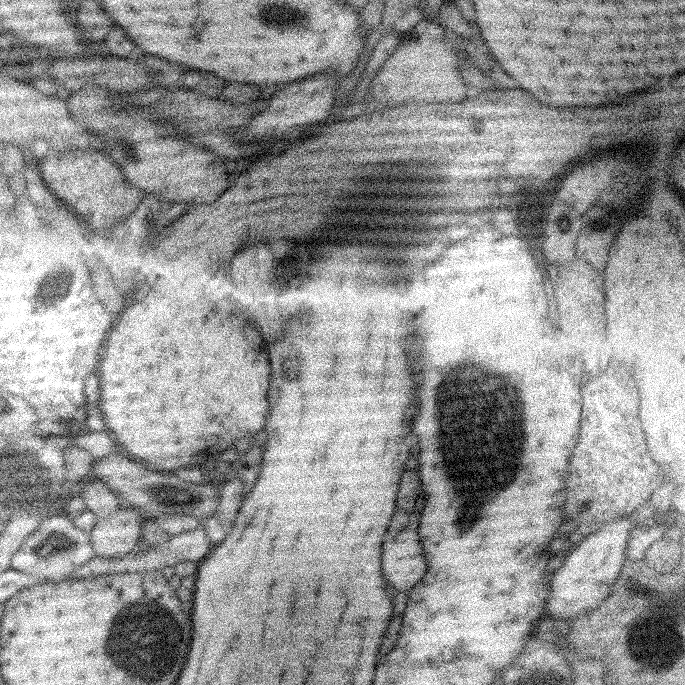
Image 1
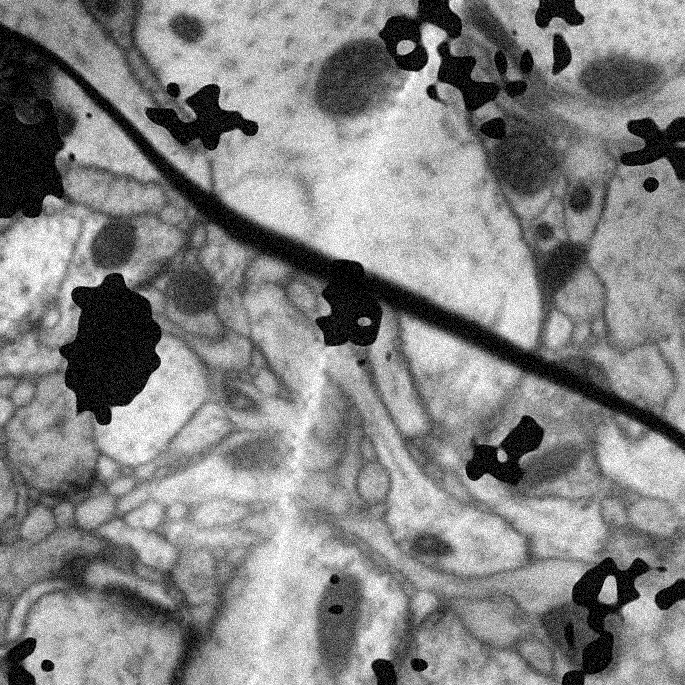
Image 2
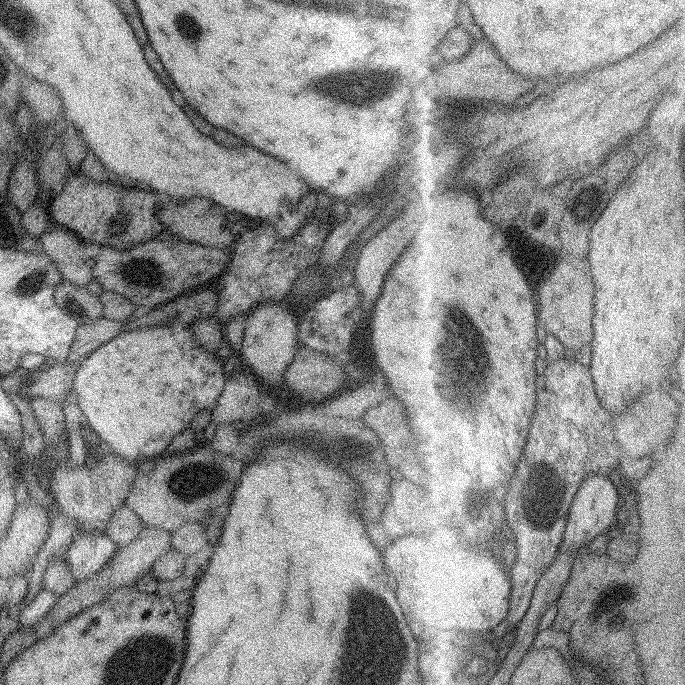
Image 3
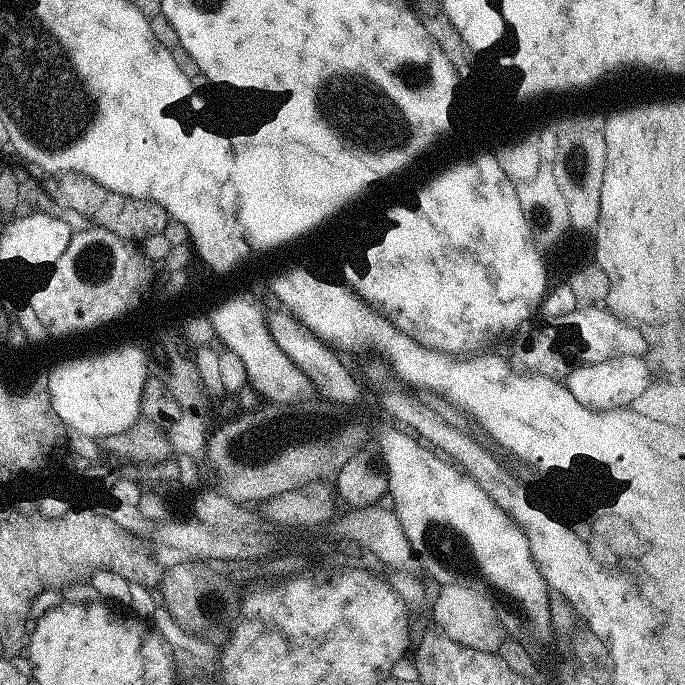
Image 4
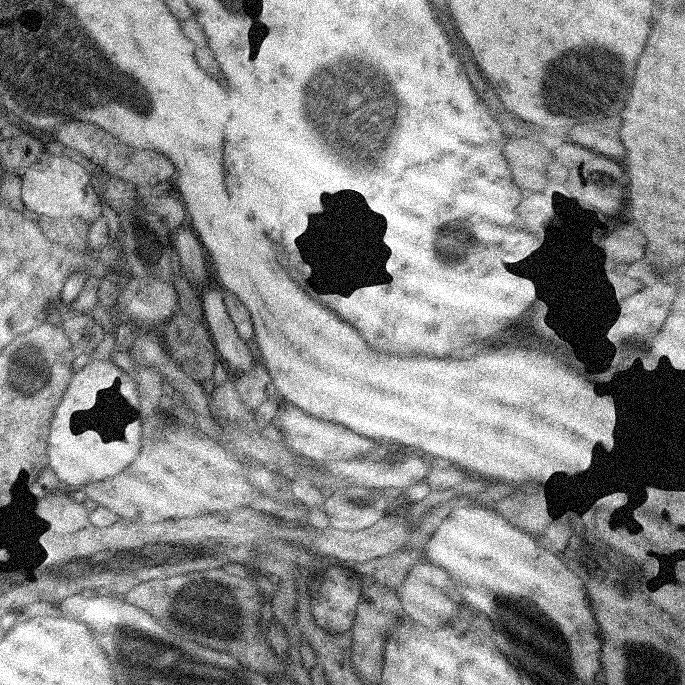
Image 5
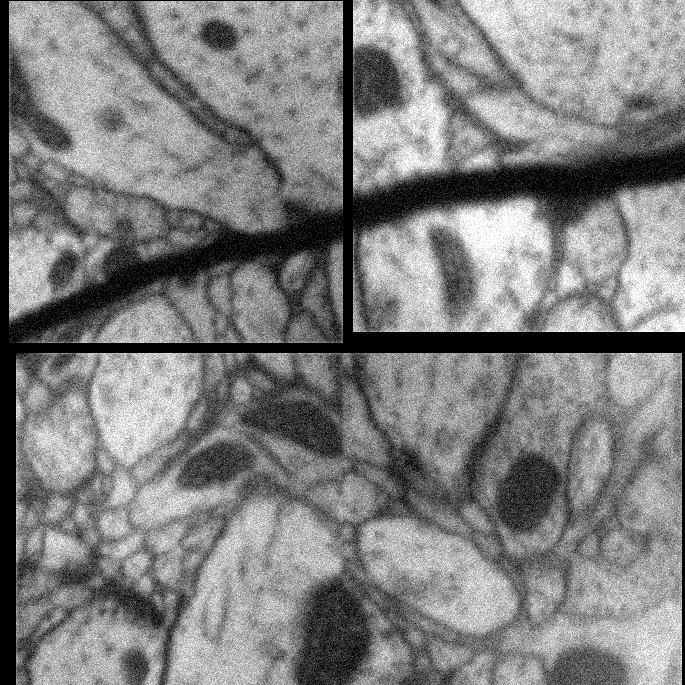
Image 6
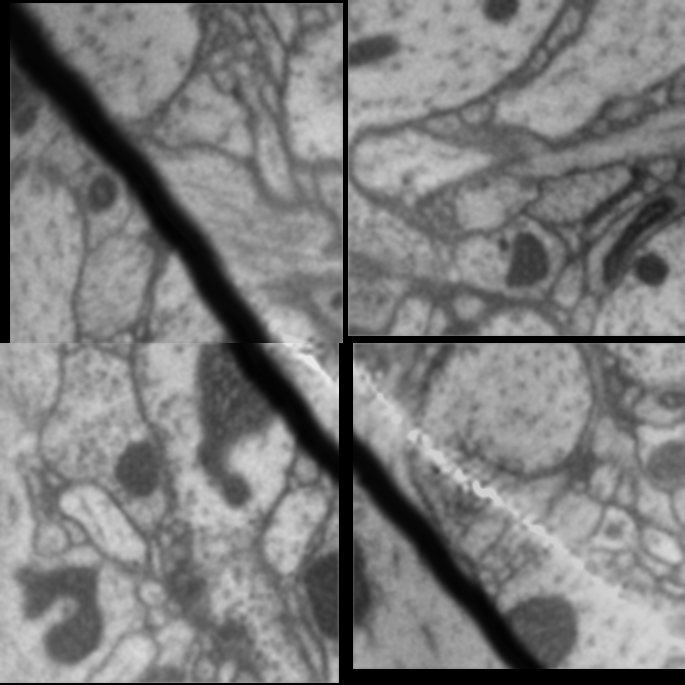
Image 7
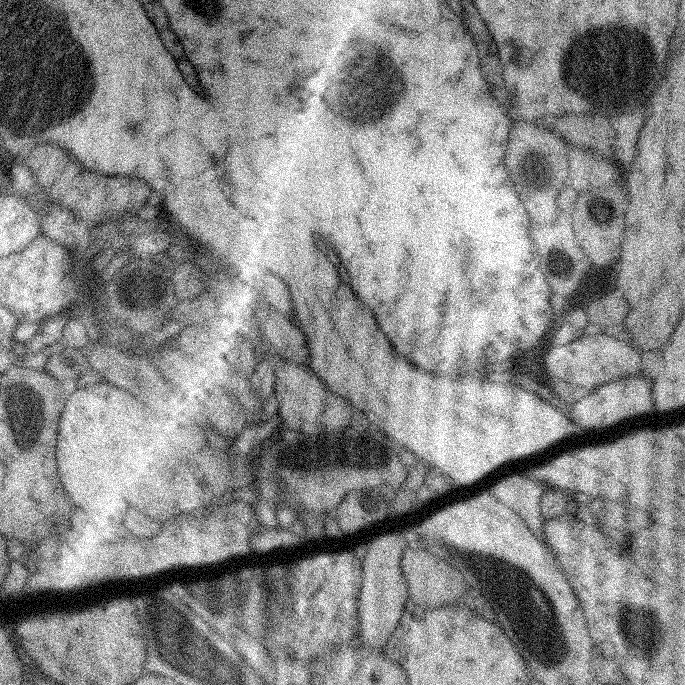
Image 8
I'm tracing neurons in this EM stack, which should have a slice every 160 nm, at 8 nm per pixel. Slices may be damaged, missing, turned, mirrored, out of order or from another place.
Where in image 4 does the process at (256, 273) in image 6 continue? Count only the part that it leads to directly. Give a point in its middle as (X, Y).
(234, 315)

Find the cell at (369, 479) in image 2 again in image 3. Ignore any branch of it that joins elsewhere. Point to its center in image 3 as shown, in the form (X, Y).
(409, 509)

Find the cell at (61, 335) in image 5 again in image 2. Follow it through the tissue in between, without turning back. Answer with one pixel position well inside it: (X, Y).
(47, 434)

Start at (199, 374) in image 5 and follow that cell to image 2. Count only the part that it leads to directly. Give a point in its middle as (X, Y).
(230, 308)

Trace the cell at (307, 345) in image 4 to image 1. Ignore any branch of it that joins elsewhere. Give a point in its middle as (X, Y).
(403, 565)

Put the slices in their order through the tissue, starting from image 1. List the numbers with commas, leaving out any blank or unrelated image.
1, 7, 3, 6, 2, 4, 8, 5

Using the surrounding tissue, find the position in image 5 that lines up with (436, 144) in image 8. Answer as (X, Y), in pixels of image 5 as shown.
(424, 159)

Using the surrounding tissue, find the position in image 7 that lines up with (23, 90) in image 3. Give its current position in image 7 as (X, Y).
(677, 103)

